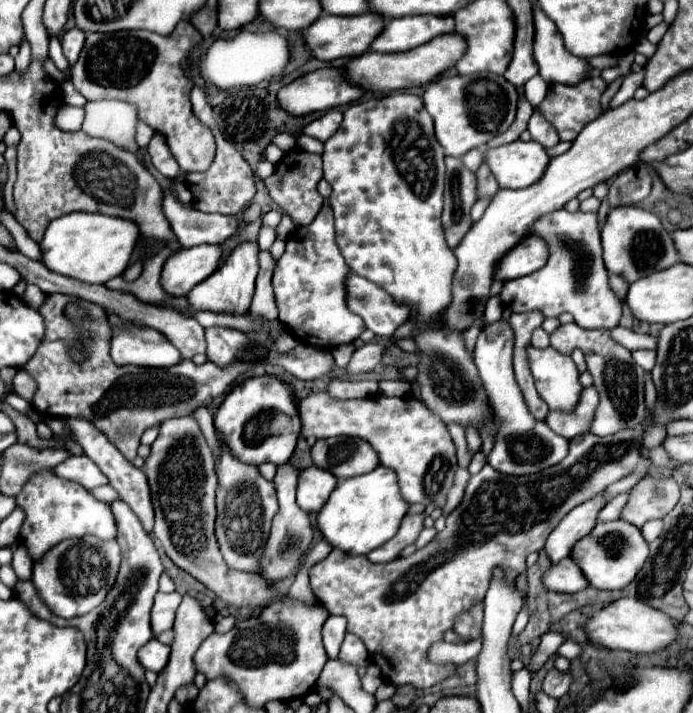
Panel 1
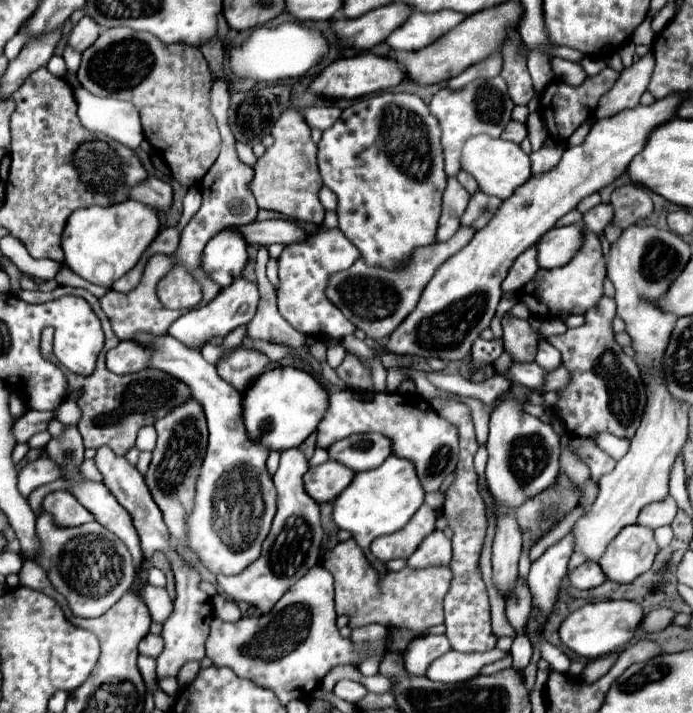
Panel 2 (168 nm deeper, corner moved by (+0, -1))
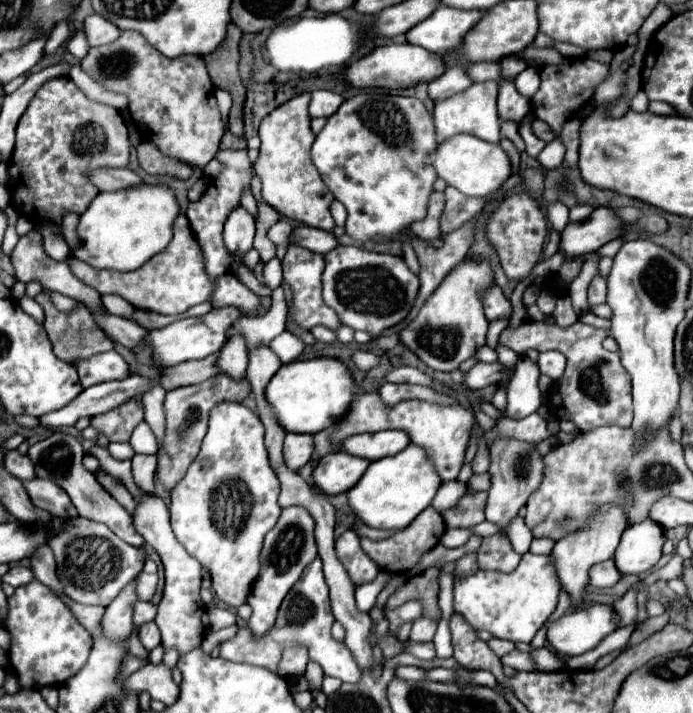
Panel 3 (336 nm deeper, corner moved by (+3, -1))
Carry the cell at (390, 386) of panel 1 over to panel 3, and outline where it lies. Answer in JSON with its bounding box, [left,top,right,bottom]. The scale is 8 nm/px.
[310,325,336,343]

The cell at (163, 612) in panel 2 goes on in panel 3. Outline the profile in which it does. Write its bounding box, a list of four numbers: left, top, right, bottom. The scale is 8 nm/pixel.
[136,573,158,601]

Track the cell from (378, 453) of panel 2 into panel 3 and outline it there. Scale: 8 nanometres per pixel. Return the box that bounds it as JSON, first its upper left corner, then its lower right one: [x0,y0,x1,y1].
[342,429,410,461]

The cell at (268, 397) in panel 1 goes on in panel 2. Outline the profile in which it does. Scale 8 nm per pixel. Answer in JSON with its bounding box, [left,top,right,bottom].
[243,367,327,451]

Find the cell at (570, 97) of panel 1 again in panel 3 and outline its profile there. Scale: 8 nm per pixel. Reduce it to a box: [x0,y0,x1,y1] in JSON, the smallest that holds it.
[532,57,610,133]

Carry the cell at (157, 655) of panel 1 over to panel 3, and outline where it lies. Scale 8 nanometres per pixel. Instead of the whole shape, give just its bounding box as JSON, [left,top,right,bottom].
[140,621,160,651]

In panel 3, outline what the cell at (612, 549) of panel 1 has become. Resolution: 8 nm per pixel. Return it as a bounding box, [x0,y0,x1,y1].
[614,519,664,575]

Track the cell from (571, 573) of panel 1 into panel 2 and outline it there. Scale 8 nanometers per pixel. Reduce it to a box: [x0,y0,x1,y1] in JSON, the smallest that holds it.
[567,561,605,589]

